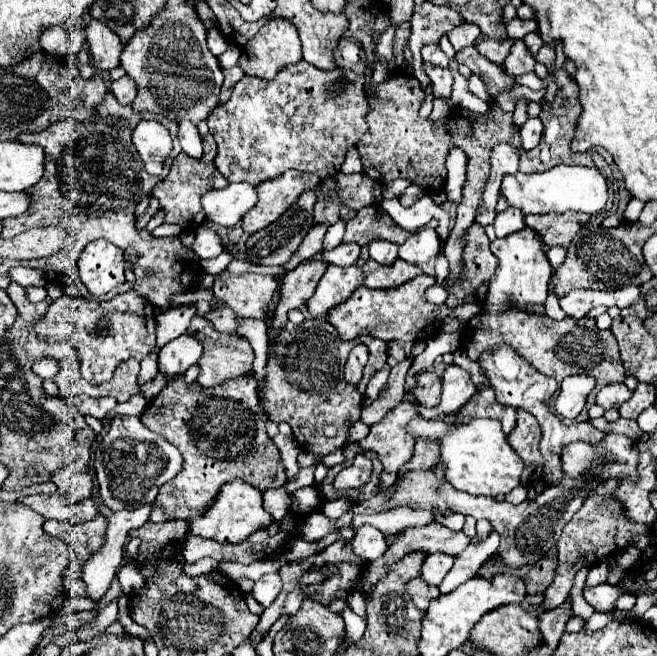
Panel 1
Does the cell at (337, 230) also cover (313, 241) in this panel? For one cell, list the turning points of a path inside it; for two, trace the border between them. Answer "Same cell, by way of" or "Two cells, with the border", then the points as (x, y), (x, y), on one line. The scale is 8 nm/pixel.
Two cells, with the border (322, 251), (323, 241), (329, 227)

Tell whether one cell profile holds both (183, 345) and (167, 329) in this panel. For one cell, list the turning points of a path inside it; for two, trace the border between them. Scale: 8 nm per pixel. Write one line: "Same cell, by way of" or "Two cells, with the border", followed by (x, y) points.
Two cells, with the border (156, 356), (157, 353), (166, 344), (168, 344), (168, 342), (170, 342), (170, 340), (178, 338), (178, 336), (187, 333)

